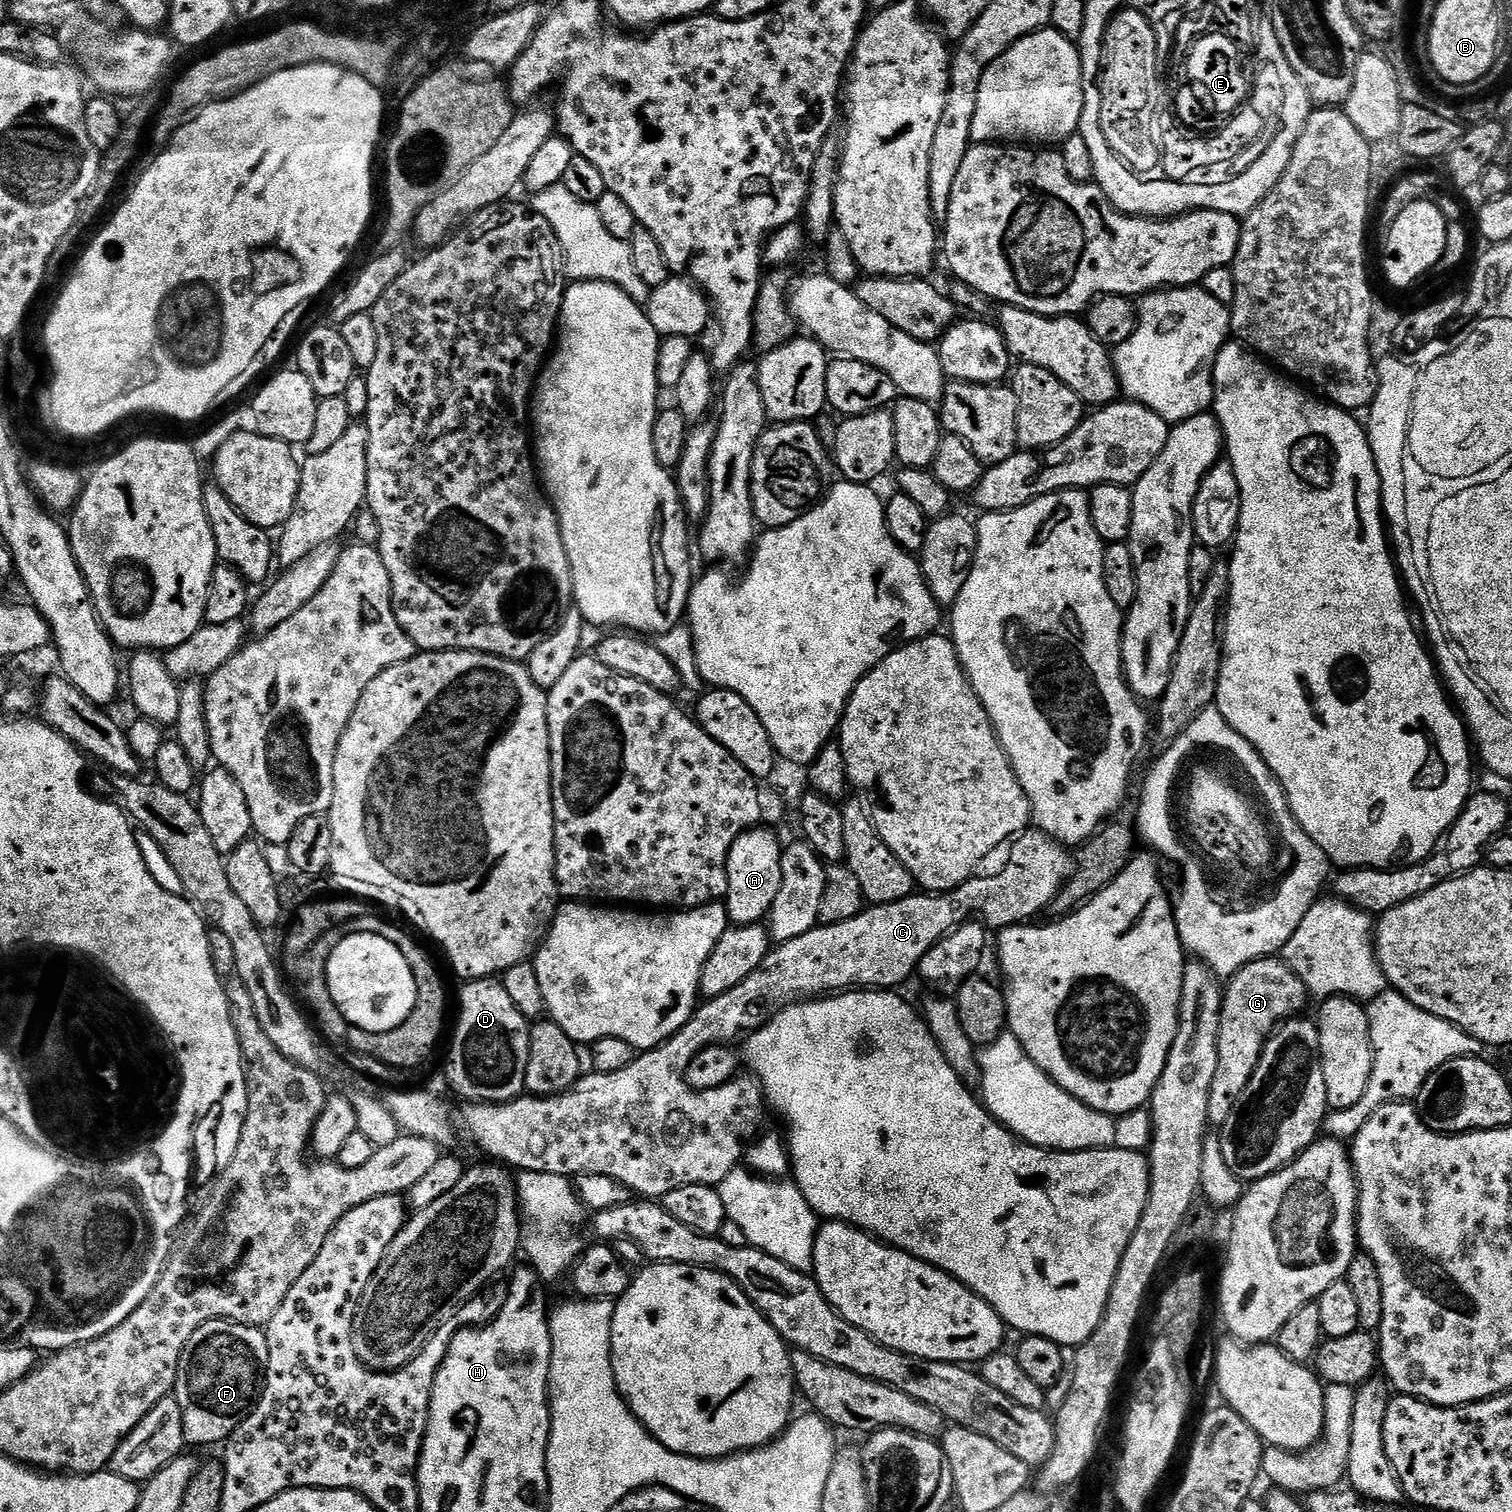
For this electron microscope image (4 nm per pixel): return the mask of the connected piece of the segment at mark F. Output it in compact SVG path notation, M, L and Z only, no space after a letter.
M211 1320L194 1330L186 1350L182 1350L174 1389L178 1406L182 1406L185 1441L189 1445L223 1445L256 1407L267 1371L268 1343L259 1327Z

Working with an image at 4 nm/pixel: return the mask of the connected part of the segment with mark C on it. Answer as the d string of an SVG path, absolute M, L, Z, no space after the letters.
M1039 830L1021 832L1015 837L1011 848L1012 857L1005 862L1004 869L993 876L976 874L949 892L913 894L898 902L873 904L854 918L846 918L846 922L820 924L798 938L790 938L790 942L776 944L762 966L758 966L746 982L738 982L738 986L734 986L734 990L726 990L726 994L705 999L682 1030L674 1033L664 1044L641 1051L636 1060L618 1070L618 1074L589 1071L589 1076L588 1073L581 1075L573 1088L557 1096L521 1094L505 1104L465 1103L464 1109L458 1112L463 1135L465 1132L488 1155L485 1157L509 1169L569 1178L602 1174L622 1182L622 1186L640 1198L663 1198L670 1194L670 1190L678 1190L682 1186L718 1186L726 1174L741 1167L746 1149L761 1131L760 1119L766 1113L764 1089L760 1087L759 1080L740 1074L726 1084L704 1086L697 1090L686 1079L693 1058L703 1048L711 1048L713 1044L727 1045L732 1042L728 1040L735 1036L743 1037L755 1032L764 1024L769 1024L790 1004L849 990L899 989L899 984L914 976L922 958L926 958L935 944L973 918L989 930L999 930L1039 917L1036 915L1051 905L1070 875L1069 849Z

